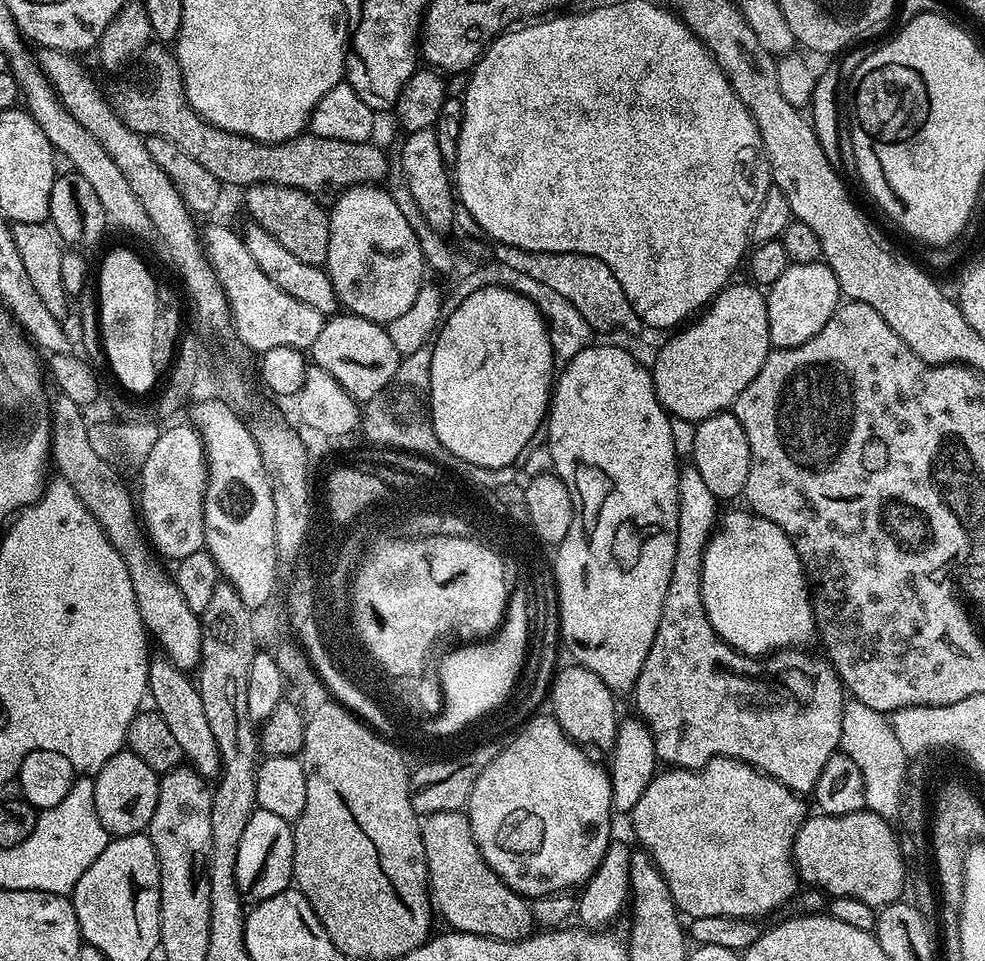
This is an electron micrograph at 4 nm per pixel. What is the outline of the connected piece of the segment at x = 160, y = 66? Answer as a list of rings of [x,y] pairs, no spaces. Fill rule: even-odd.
[[[160,42],[149,43],[146,49],[149,64],[144,68],[144,85],[139,88],[132,84],[129,88],[124,88],[121,92],[116,92],[110,96],[112,109],[120,115],[127,128],[139,132],[141,136],[161,136],[170,138],[194,162],[206,166],[214,178],[220,180],[221,185],[244,184],[281,184],[297,188],[303,192],[308,192],[311,196],[325,198],[333,192],[339,194],[347,191],[356,185],[379,185],[387,177],[390,167],[388,156],[380,148],[375,148],[372,142],[342,142],[338,138],[322,138],[311,134],[301,134],[295,136],[293,140],[287,140],[285,144],[260,144],[257,140],[251,140],[248,136],[239,136],[233,132],[227,132],[221,128],[215,128],[213,124],[208,124],[192,108],[184,93],[184,79],[180,73],[180,67],[176,61],[176,53],[171,47]]]

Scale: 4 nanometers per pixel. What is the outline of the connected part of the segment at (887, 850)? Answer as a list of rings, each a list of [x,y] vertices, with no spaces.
[[[865,808],[854,814],[840,816],[826,815],[824,813],[807,817],[803,826],[795,836],[792,847],[793,864],[796,866],[799,879],[810,883],[814,888],[819,888],[823,893],[833,896],[856,897],[859,901],[866,902],[872,908],[880,909],[888,904],[897,903],[906,890],[907,873],[904,859],[898,849],[895,831],[885,817]]]

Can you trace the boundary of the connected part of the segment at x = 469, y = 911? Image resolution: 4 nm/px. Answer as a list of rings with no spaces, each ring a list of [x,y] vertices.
[[[435,812],[423,817],[420,833],[422,834],[422,846],[426,850],[426,862],[428,863],[428,882],[430,895],[435,907],[444,915],[444,920],[449,929],[457,932],[469,932],[479,936],[492,936],[496,940],[523,940],[526,936],[533,935],[534,921],[529,901],[520,896],[482,858],[478,846],[474,842],[472,827],[467,815],[459,812]]]

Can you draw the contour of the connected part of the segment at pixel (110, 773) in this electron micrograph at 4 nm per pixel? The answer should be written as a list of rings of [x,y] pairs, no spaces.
[[[131,750],[113,751],[105,760],[92,780],[95,815],[113,837],[143,833],[154,818],[154,806],[158,806],[160,776]]]

